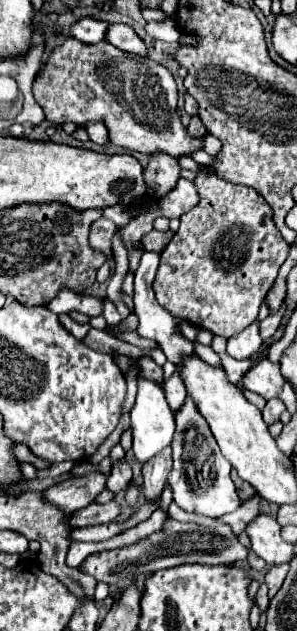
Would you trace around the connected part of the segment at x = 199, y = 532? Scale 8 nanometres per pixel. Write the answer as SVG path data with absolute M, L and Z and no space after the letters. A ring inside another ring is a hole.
M167 518L163 522L163 528L127 548L117 548L117 550L105 550L91 554L83 560L81 570L85 574L91 574L99 582L105 584L117 584L125 578L135 578L139 574L151 574L161 568L173 568L179 564L233 564L233 562L243 562L247 560L247 548L237 540L235 532L229 526L199 526L195 522L177 522L173 518Z

